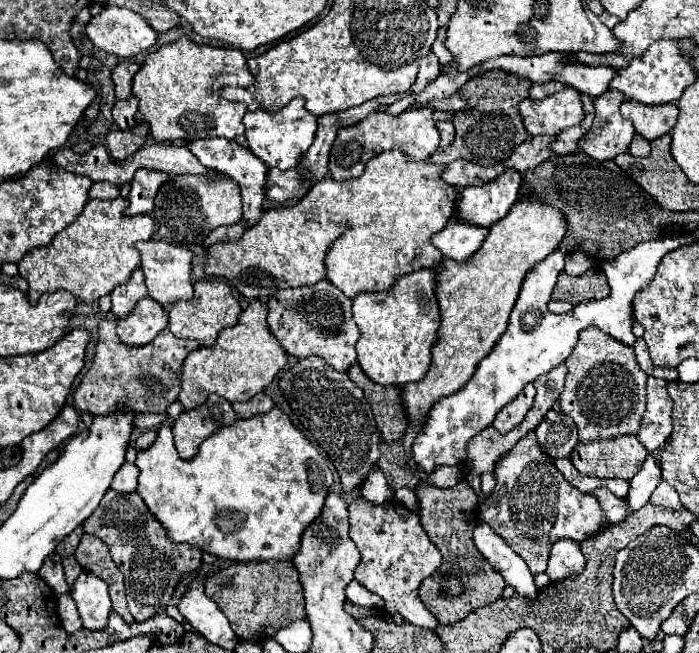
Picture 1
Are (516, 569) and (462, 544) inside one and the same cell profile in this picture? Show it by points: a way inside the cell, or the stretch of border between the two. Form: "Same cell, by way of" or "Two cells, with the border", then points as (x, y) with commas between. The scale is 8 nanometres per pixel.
Two cells, with the border (479, 520), (472, 534), (475, 547), (493, 566), (493, 569), (496, 569), (496, 572), (501, 574), (506, 585)

